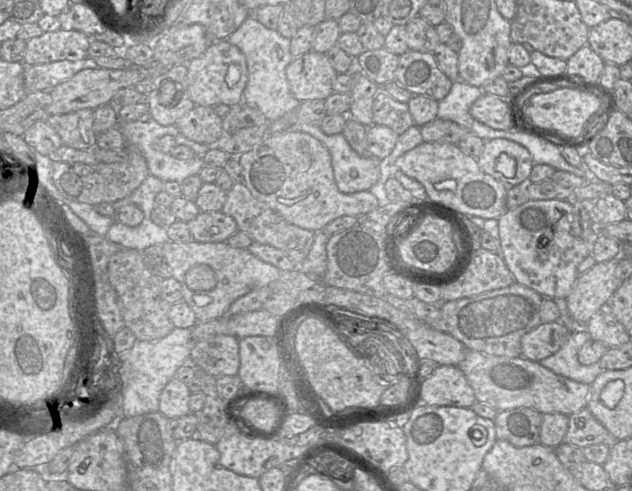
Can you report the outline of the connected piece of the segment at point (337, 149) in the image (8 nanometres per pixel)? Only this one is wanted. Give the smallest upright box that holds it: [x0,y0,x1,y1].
[288,124,385,193]

